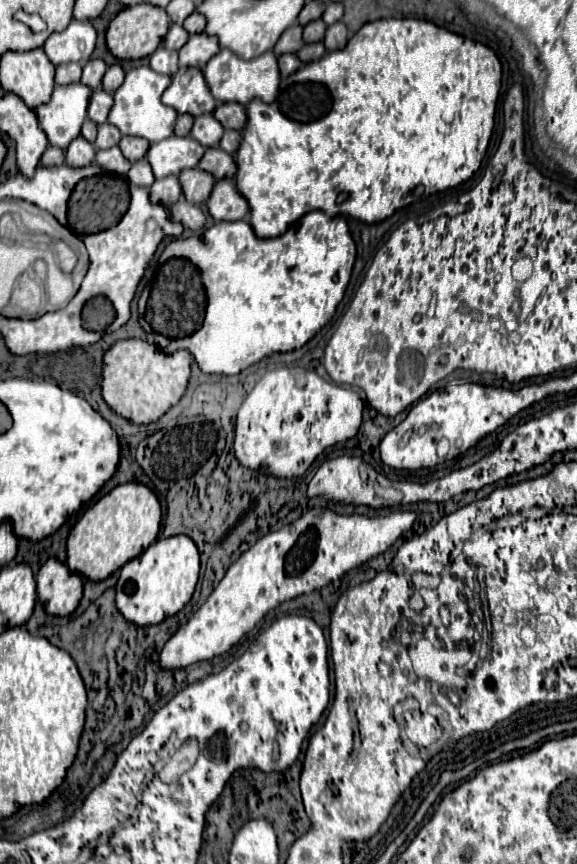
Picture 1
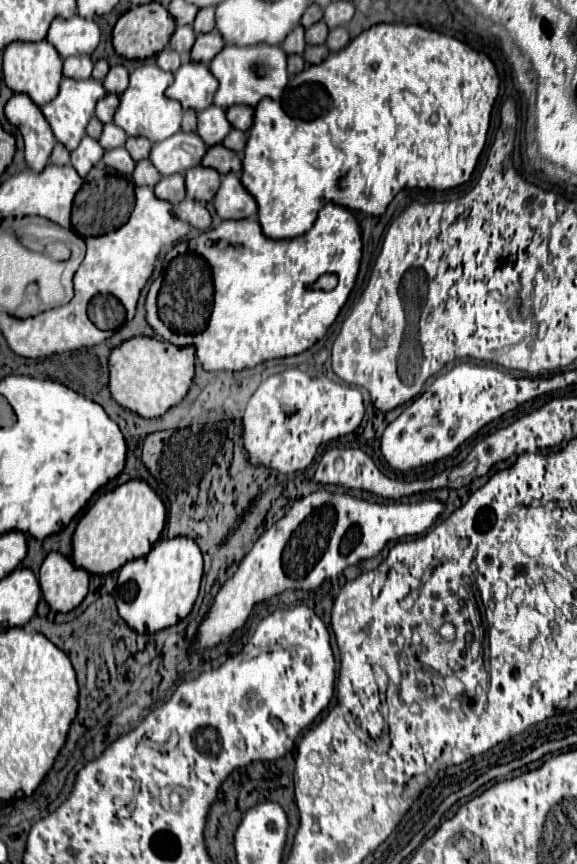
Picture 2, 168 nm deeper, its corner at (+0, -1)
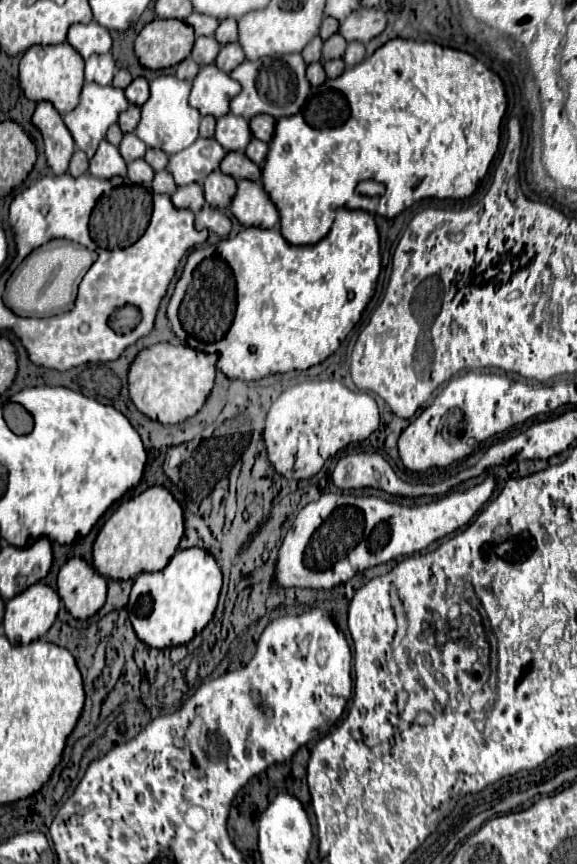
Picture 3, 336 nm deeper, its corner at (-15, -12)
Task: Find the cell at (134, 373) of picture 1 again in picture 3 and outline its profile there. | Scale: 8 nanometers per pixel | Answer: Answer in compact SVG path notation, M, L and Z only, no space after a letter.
M155 344L139 352L129 368L129 398L151 420L161 424L179 424L195 416L215 382L217 356L193 350L185 344Z

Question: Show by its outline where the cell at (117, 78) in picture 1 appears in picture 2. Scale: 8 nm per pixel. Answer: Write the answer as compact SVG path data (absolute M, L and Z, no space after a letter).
M122 65L110 67L110 71L108 71L106 79L104 79L104 89L106 89L108 93L120 95L126 87L128 87L128 71L126 71Z

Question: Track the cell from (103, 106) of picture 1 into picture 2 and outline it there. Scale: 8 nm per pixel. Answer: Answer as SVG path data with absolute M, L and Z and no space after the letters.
M106 95L104 99L100 99L96 103L96 117L102 121L102 123L110 123L112 121L112 115L114 111L118 109L118 97L116 95Z

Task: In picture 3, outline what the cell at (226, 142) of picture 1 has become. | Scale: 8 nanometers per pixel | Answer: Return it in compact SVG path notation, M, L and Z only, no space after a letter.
M253 138L251 144L245 148L245 154L247 154L255 164L261 164L261 162L265 160L265 156L267 156L267 150L269 150L269 146L267 146L265 142Z

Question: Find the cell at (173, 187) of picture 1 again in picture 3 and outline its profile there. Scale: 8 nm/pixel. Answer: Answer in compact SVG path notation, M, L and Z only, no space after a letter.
M187 184L187 186L177 188L177 192L171 196L171 202L173 202L175 208L185 208L185 210L191 210L191 212L199 212L205 204L201 184Z

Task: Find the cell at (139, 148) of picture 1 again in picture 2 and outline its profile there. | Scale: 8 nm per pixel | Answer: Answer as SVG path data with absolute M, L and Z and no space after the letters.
M128 137L124 147L128 149L128 153L130 153L130 157L134 161L142 161L142 159L148 159L152 143L148 139L144 139L144 137Z

